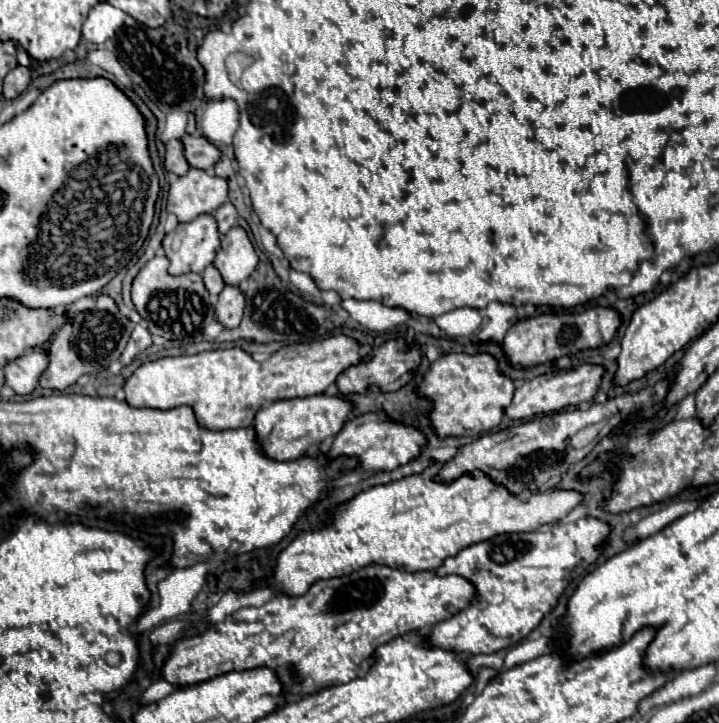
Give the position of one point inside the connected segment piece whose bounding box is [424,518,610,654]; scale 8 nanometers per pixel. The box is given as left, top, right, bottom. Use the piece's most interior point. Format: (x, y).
(518, 578)

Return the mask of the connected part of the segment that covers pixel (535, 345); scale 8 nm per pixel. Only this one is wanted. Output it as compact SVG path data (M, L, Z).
M602 306L588 308L582 314L576 314L576 312L540 314L536 318L518 320L506 332L500 346L502 346L508 362L514 368L532 368L532 366L538 366L538 364L554 362L554 360L558 360L560 356L566 356L566 354L576 354L576 352L582 352L582 350L600 348L614 338L618 326L620 326L620 314L612 308L602 308Z

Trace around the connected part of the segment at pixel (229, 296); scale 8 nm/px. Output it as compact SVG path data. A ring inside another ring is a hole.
M228 286L216 300L216 316L226 328L240 324L240 312L244 310L244 294L238 286Z

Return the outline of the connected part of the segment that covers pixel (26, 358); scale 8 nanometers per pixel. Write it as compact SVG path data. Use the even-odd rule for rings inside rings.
M32 350L16 360L10 360L4 368L6 384L20 396L32 394L32 390L38 386L38 378L48 366L48 356L40 350Z

